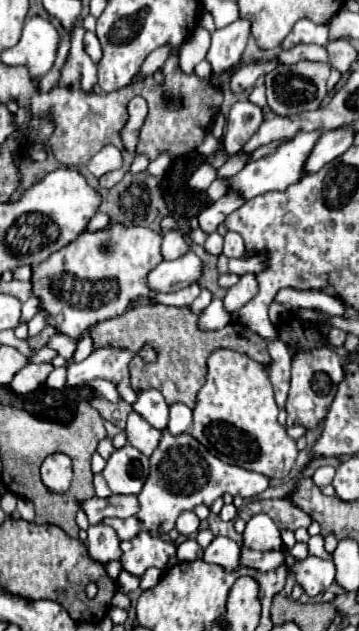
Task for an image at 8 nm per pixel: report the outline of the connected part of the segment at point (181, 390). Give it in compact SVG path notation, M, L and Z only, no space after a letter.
M162 303L138 305L120 317L96 323L90 331L90 337L94 341L94 349L122 347L132 353L138 353L146 341L152 341L154 347L158 349L158 361L152 365L146 365L138 355L134 355L128 367L130 385L134 391L146 391L146 389L160 391L168 405L184 403L186 407L194 409L196 395L206 381L206 359L208 359L208 353L212 353L212 349L218 349L218 347L236 349L248 355L252 361L262 363L266 371L270 371L272 357L268 353L268 341L262 339L258 333L254 333L250 327L244 327L232 321L224 329L204 331L200 329L198 321L200 321L200 315L194 313L190 307L168 307Z

